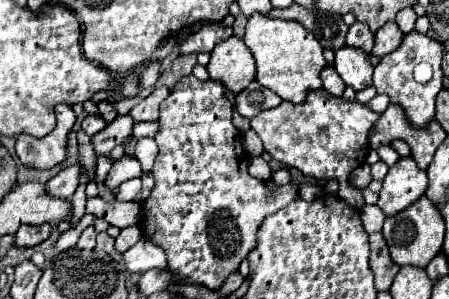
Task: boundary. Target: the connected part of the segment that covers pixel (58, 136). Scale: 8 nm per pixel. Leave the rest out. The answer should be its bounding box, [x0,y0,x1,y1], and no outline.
[17,104,75,170]

